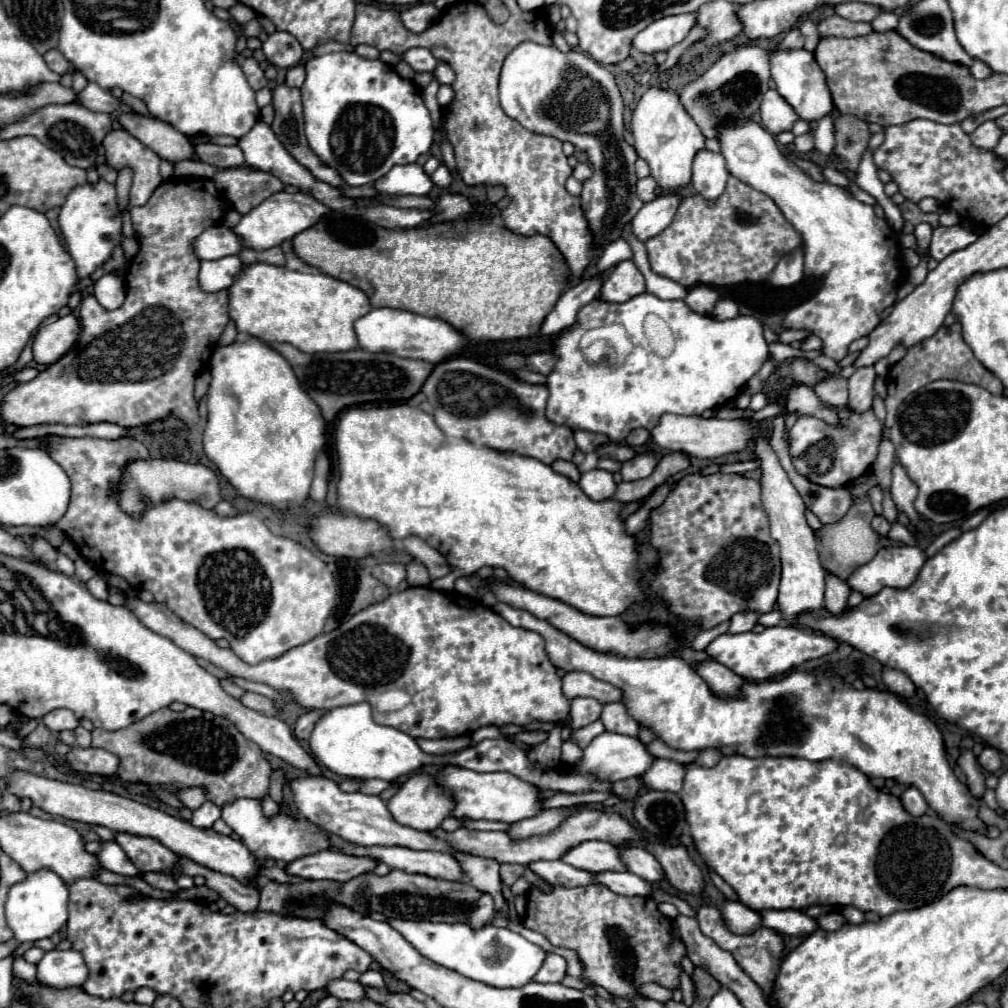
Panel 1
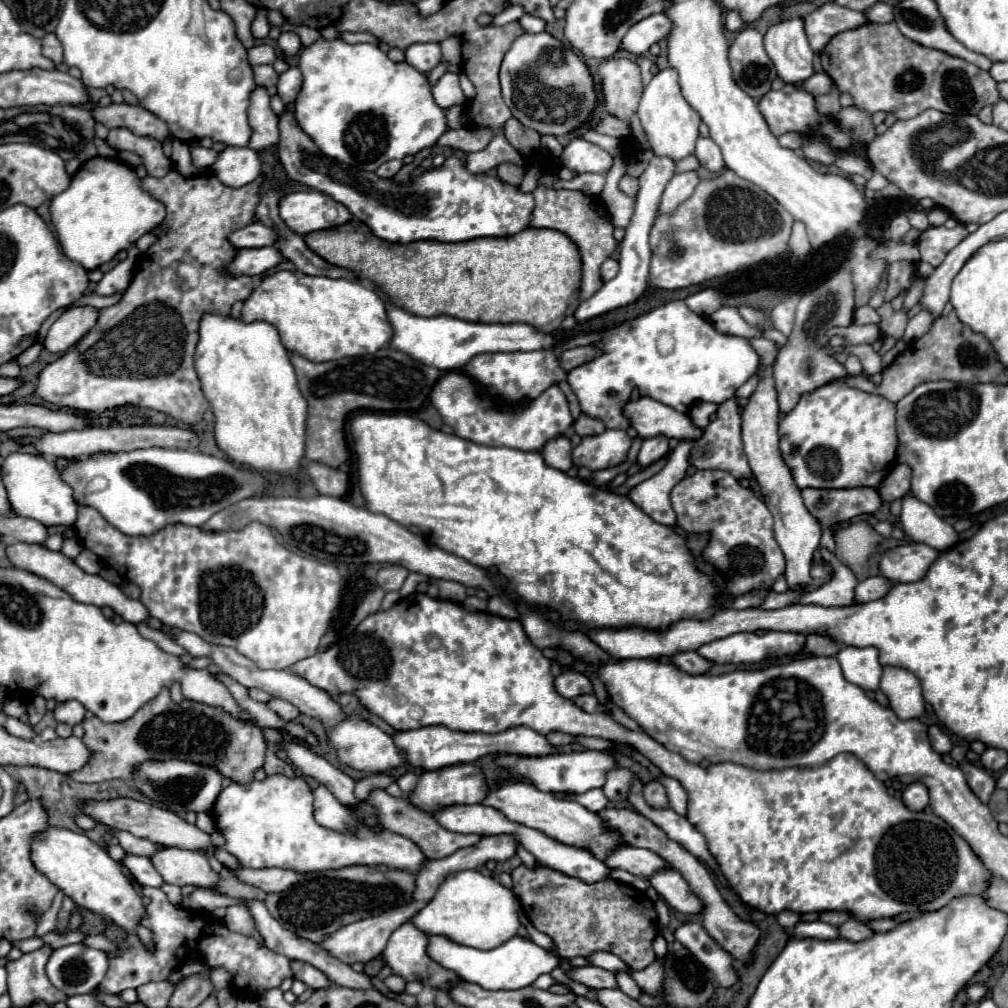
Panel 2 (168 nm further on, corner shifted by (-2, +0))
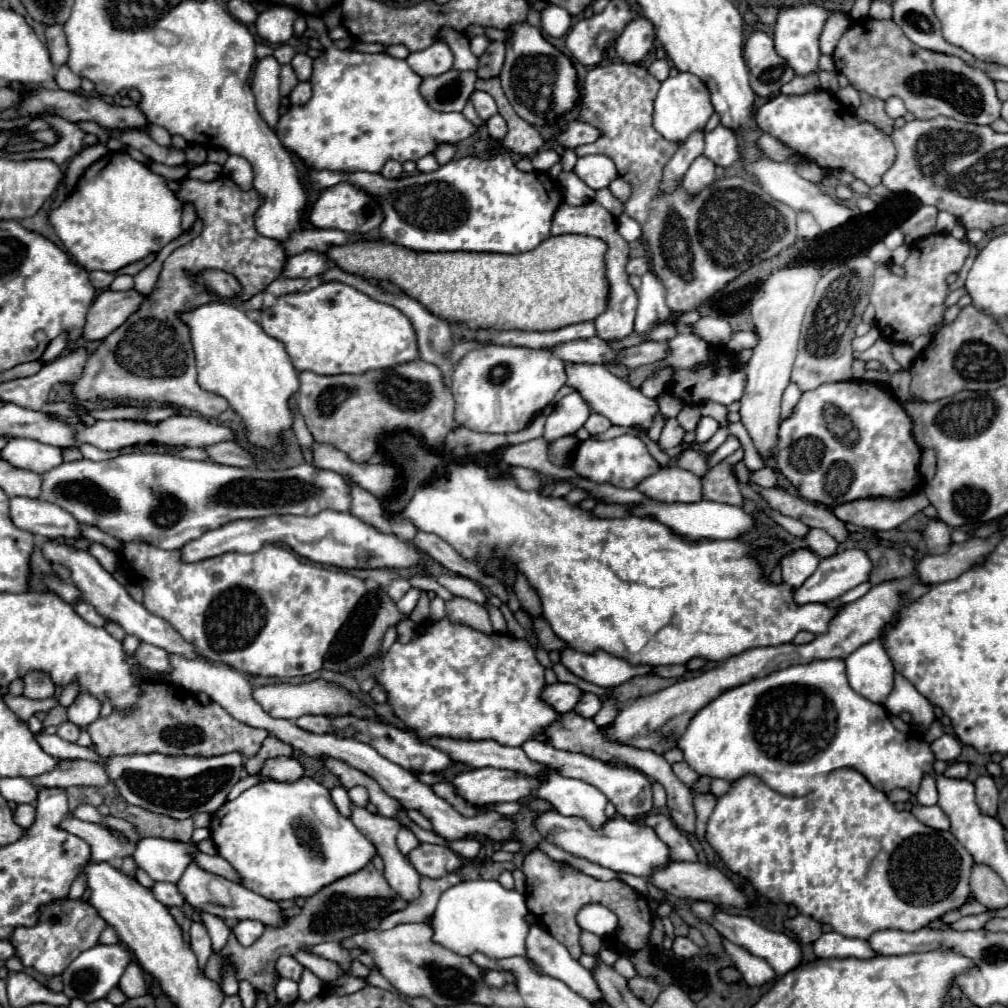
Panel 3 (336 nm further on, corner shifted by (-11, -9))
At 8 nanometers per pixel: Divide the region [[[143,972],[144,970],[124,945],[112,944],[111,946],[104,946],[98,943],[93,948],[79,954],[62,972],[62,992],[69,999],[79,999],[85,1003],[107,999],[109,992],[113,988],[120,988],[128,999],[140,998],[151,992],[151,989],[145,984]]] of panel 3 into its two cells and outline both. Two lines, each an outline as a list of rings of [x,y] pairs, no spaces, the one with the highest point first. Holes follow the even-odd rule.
[[[96,944],[93,948],[85,950],[71,961],[71,964],[62,972],[63,994],[69,999],[83,1000],[85,1003],[92,1003],[95,1000],[107,999],[113,988],[118,988],[122,979],[125,967],[133,960],[133,955],[124,945]]]
[[[135,959],[125,967],[118,988],[123,991],[123,994],[125,994],[128,999],[140,998],[151,992],[151,989],[145,984],[146,981],[143,979],[143,972],[144,970]]]

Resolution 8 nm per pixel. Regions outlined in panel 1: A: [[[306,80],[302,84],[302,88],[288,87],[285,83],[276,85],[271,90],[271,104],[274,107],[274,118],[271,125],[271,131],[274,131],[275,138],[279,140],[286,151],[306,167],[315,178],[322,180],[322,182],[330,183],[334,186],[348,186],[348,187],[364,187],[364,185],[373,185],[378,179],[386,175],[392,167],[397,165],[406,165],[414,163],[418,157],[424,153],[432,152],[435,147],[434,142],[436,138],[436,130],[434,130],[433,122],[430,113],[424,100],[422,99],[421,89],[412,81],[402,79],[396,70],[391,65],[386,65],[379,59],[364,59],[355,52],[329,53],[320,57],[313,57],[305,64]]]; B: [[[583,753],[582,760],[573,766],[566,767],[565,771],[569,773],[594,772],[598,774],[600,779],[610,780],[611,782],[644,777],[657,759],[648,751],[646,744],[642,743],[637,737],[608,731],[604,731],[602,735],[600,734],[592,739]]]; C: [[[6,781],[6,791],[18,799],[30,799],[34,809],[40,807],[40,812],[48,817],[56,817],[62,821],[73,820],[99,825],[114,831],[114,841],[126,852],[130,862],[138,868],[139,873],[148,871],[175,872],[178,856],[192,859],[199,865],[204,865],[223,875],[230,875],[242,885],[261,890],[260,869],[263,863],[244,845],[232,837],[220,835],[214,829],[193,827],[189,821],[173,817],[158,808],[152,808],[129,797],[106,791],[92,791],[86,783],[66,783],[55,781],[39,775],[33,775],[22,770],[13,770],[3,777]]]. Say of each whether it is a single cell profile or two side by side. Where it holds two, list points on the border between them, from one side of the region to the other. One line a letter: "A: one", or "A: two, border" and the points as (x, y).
A: two, border (300, 88), (303, 133), (307, 145), (339, 176), (344, 184)
B: one
C: two, border (115, 832), (122, 831), (154, 836), (177, 856)

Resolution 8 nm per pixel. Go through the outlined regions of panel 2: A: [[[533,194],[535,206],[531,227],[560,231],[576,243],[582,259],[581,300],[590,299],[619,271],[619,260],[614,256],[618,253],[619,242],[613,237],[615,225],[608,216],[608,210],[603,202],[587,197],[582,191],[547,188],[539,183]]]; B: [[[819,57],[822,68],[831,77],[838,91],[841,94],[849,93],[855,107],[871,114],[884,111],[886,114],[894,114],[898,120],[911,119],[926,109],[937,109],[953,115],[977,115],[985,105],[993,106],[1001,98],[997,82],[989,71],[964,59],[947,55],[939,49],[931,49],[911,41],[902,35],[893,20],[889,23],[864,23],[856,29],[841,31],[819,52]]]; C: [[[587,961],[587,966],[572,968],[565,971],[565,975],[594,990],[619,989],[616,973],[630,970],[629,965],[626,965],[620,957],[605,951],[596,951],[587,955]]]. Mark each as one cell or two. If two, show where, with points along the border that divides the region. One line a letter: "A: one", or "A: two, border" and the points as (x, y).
A: two, border (614, 256), (609, 257), (600, 266), (600, 276), (604, 281)
B: one
C: two, border (588, 965), (600, 966), (615, 974)

